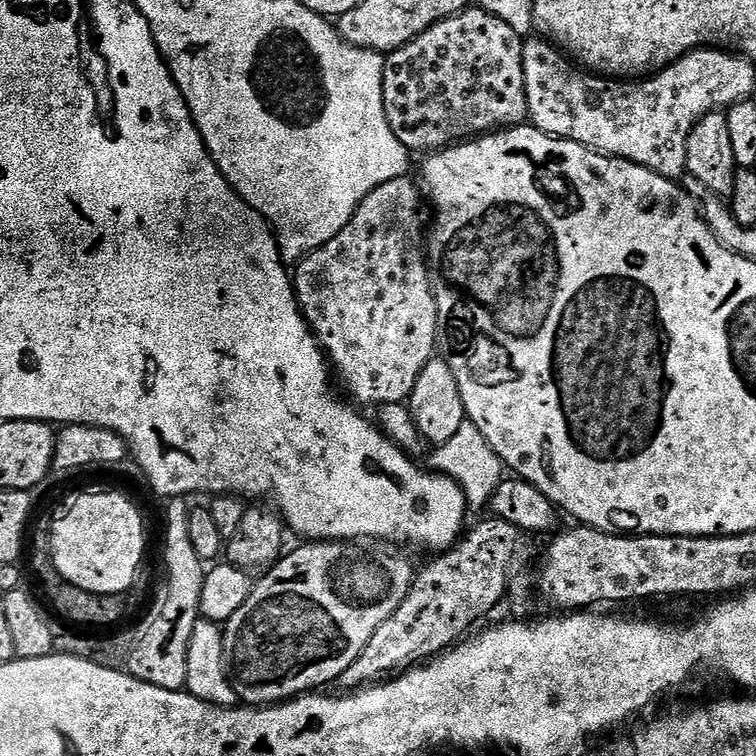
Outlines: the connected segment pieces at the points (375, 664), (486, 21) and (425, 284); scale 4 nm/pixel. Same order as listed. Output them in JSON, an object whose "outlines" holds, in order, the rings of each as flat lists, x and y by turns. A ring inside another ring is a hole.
{"outlines":[[[499,518,487,519,473,528,471,525,451,548,432,558,428,566,417,573,410,594,406,594,398,610,394,610,394,614,390,614,390,618,386,618,386,622,378,626,374,638,370,638,370,642,366,644,366,650,362,650,356,661,340,675,338,684,339,687,344,687,341,689,367,688,407,672,409,668,415,668,429,658,439,656,441,652,451,649,465,635,463,632,467,628,474,627,483,616,490,615,503,600,505,603,514,575,512,563,516,560,516,543,522,539,522,533,519,528,510,526,510,522]],[[469,6,456,16,440,20,430,30,418,34,409,44,402,45,398,50,387,53,384,62,384,77,382,78,382,98,386,110,386,122,390,122,390,130,394,130,394,138,406,146,409,153,431,154,442,148,450,148,473,138,491,134,497,130,514,128,523,125,529,119,528,103,526,102,526,74,524,73,524,40,502,22,502,18,492,16,479,6]],[[405,174,378,186,326,246,305,256,294,268,296,300,304,321,316,335,339,383,344,383,347,395,360,406,403,405,412,395,414,382,418,382,426,362,434,359,432,351,438,348,438,310,426,259,426,200,421,185,410,177]]]}

